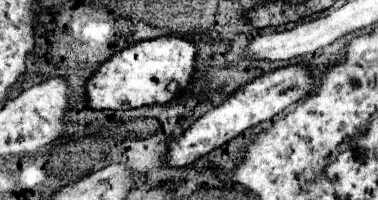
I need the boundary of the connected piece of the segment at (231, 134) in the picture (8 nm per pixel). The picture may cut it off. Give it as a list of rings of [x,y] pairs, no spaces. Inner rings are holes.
[[[304,65],[282,67],[282,69],[276,69],[272,73],[264,73],[256,79],[252,79],[250,83],[232,91],[232,95],[222,105],[204,113],[178,139],[174,139],[168,145],[168,151],[166,151],[168,167],[186,167],[186,165],[194,163],[196,159],[200,159],[202,155],[222,147],[224,143],[228,143],[230,139],[234,139],[242,131],[258,125],[262,121],[270,121],[280,111],[284,111],[292,103],[306,97],[310,93],[310,89],[312,89],[312,79],[310,79],[310,73]]]

